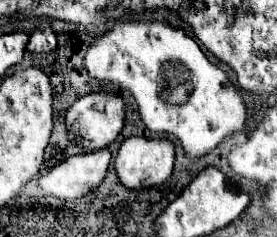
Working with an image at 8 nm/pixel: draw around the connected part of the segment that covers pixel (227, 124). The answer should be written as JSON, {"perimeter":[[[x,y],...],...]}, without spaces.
{"perimeter":[[[120,21],[114,25],[114,29],[102,33],[86,51],[86,57],[84,57],[84,63],[86,63],[86,69],[88,73],[94,77],[94,79],[100,79],[100,81],[112,81],[112,83],[118,83],[122,85],[124,89],[130,89],[130,93],[136,97],[138,101],[138,111],[140,111],[140,117],[144,121],[144,125],[150,129],[150,131],[162,131],[162,133],[168,133],[168,135],[174,135],[180,139],[184,151],[194,159],[194,157],[202,157],[206,153],[210,153],[224,137],[228,137],[230,133],[234,131],[240,131],[244,127],[244,121],[246,121],[246,105],[244,105],[244,99],[240,95],[240,91],[230,83],[226,71],[222,71],[218,65],[214,65],[204,53],[202,49],[198,47],[198,43],[194,39],[190,39],[182,29],[174,29],[162,21]]]}

